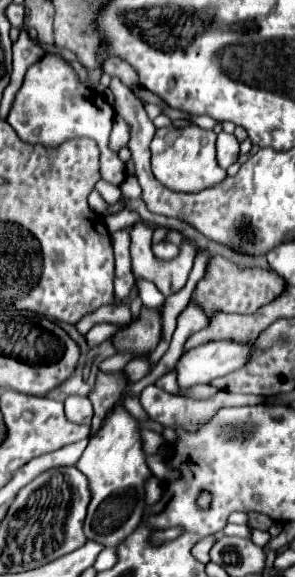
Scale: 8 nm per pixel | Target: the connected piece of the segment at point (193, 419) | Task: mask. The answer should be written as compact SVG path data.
M147 386L143 388L143 392L139 394L139 400L141 400L141 406L145 408L145 412L159 424L167 426L167 428L173 428L175 426L181 426L185 430L193 430L195 428L199 430L201 424L205 424L209 418L215 416L217 410L225 408L225 406L245 406L245 404L262 404L265 403L263 396L249 395L249 394L229 394L229 392L217 392L213 398L209 400L193 400L193 398L187 398L187 396L177 396L177 394L169 394L157 386Z

